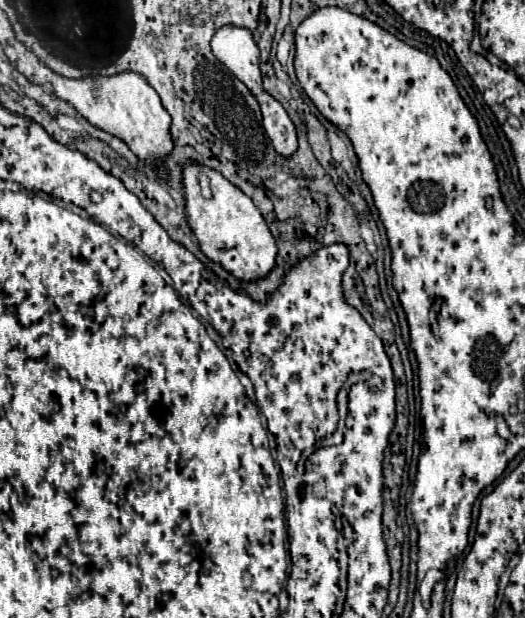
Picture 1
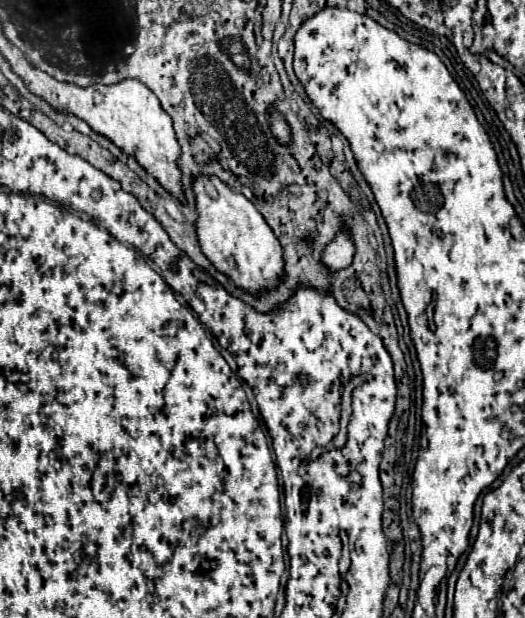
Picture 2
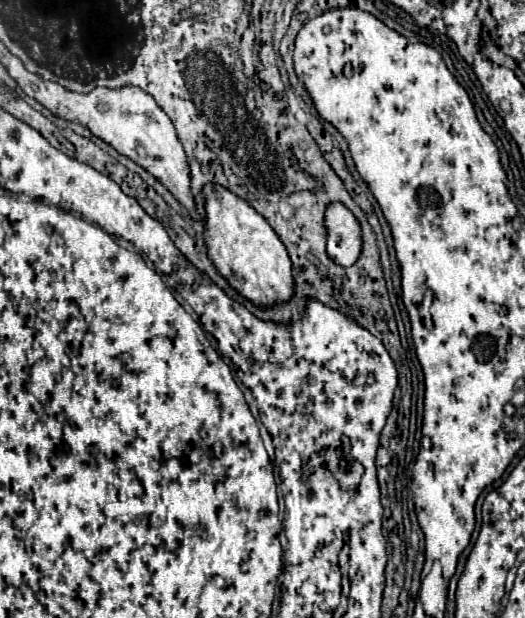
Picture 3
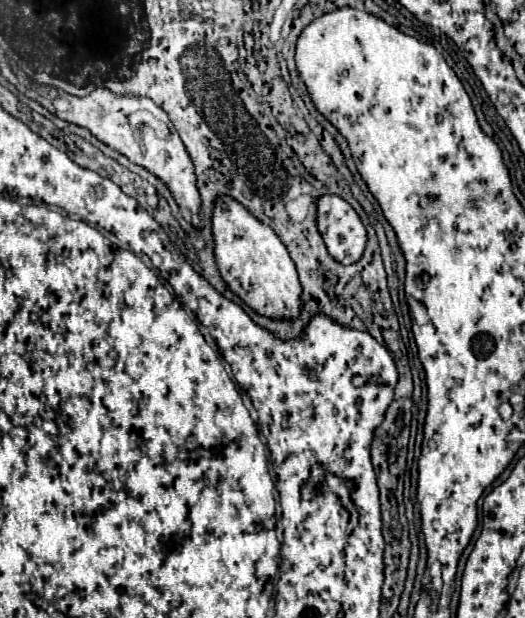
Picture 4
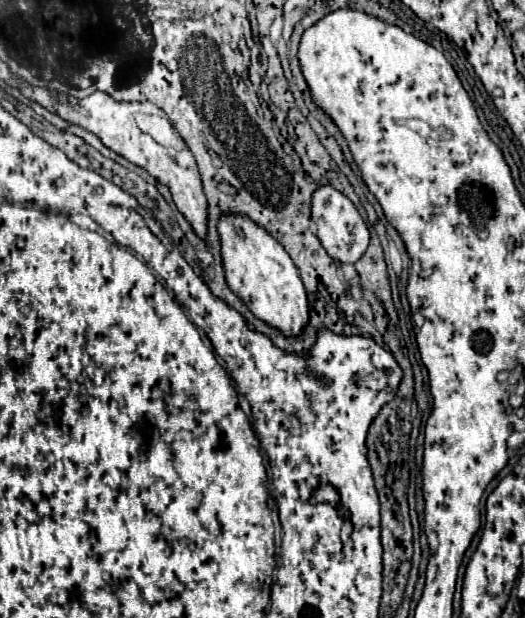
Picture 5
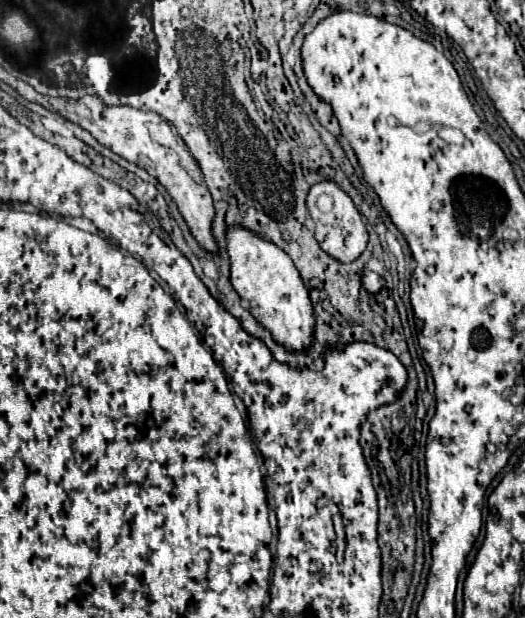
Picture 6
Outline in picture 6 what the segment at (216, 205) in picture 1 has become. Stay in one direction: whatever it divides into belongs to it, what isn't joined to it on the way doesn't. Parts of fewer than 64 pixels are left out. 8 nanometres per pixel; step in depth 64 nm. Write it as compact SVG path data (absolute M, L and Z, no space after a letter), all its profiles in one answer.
M234 226L226 232L228 256L230 256L230 282L240 298L250 304L250 314L272 332L274 340L288 350L302 350L312 342L314 312L304 286L290 256L274 242L262 240L254 230Z

